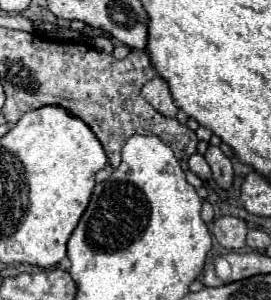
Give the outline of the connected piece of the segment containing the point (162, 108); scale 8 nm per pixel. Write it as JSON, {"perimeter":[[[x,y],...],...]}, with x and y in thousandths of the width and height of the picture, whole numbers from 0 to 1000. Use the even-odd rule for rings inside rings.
{"perimeter":[[[590,253],[561,260],[546,280],[524,287],[524,327],[539,340],[554,340],[598,387],[642,393],[657,373],[657,360],[642,353],[642,333],[627,320],[627,293]]]}

